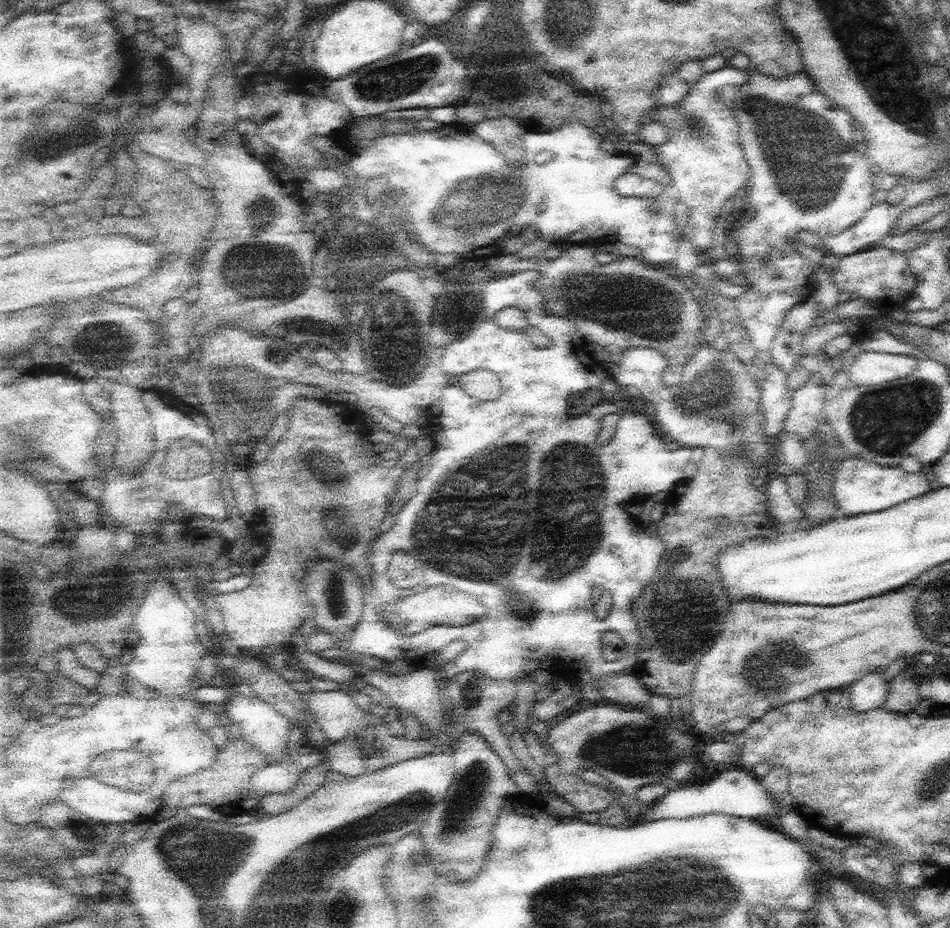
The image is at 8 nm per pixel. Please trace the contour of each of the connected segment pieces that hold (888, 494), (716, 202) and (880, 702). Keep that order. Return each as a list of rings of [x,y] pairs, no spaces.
[[[848,457],[839,464],[838,472],[835,474],[831,496],[837,502],[838,510],[834,512],[834,518],[831,520],[859,516],[859,514],[879,513],[900,503],[924,496],[931,491],[931,477],[931,474],[923,471],[908,473],[901,465],[866,464],[858,457]]]
[[[728,64],[716,72],[704,73],[679,105],[656,106],[655,118],[666,127],[668,142],[656,146],[657,158],[671,174],[673,185],[678,189],[680,203],[690,209],[688,226],[692,226],[692,242],[699,250],[713,249],[716,218],[724,210],[725,202],[732,200],[735,193],[751,180],[750,165],[740,142],[740,125],[735,115],[734,99],[741,86],[749,79],[749,69],[738,69]]]
[[[875,668],[852,684],[852,709],[855,709],[856,713],[866,713],[886,704],[892,680],[887,682],[884,672],[881,668]]]

